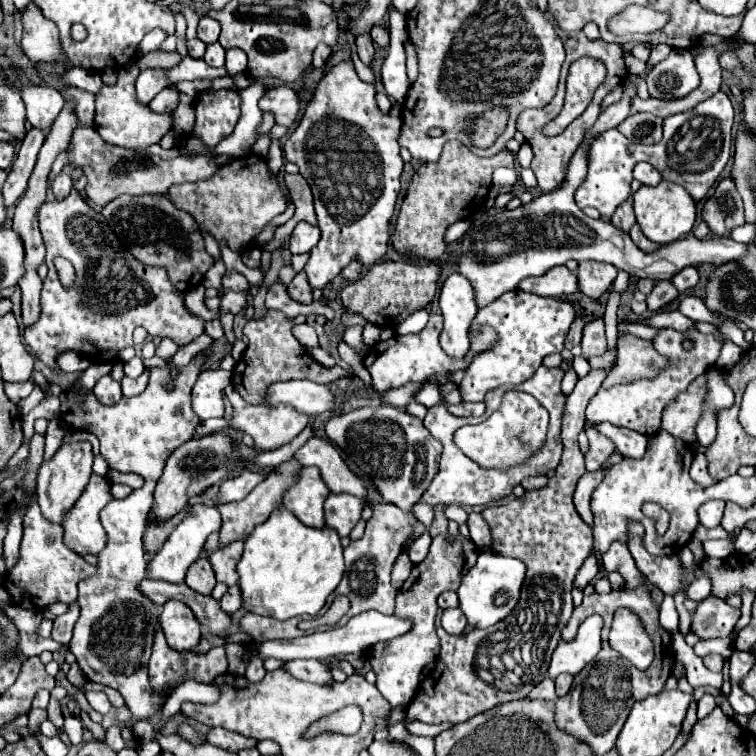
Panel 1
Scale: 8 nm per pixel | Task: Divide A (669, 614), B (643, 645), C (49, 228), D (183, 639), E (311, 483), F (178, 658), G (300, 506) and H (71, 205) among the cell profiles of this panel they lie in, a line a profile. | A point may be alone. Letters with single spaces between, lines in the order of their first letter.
A
B
C H
D
E G
F

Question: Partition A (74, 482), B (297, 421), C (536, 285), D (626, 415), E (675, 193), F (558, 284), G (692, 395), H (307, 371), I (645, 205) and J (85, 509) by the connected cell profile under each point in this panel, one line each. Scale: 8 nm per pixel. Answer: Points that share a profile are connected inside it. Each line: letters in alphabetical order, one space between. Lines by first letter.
A
B
C F
D
E I
G
H
J

